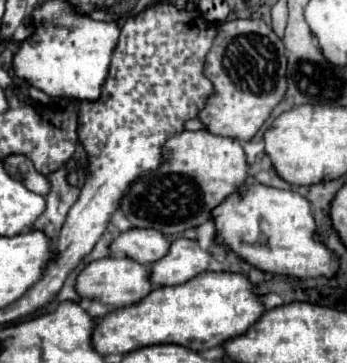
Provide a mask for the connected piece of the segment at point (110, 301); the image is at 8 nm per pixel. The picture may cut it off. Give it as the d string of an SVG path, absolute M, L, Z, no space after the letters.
M104 257L98 261L88 263L78 279L76 279L76 293L82 299L92 299L104 305L112 307L126 307L136 301L140 301L144 295L148 295L152 289L152 283L148 281L148 267L140 265L132 259L116 259L116 257Z

